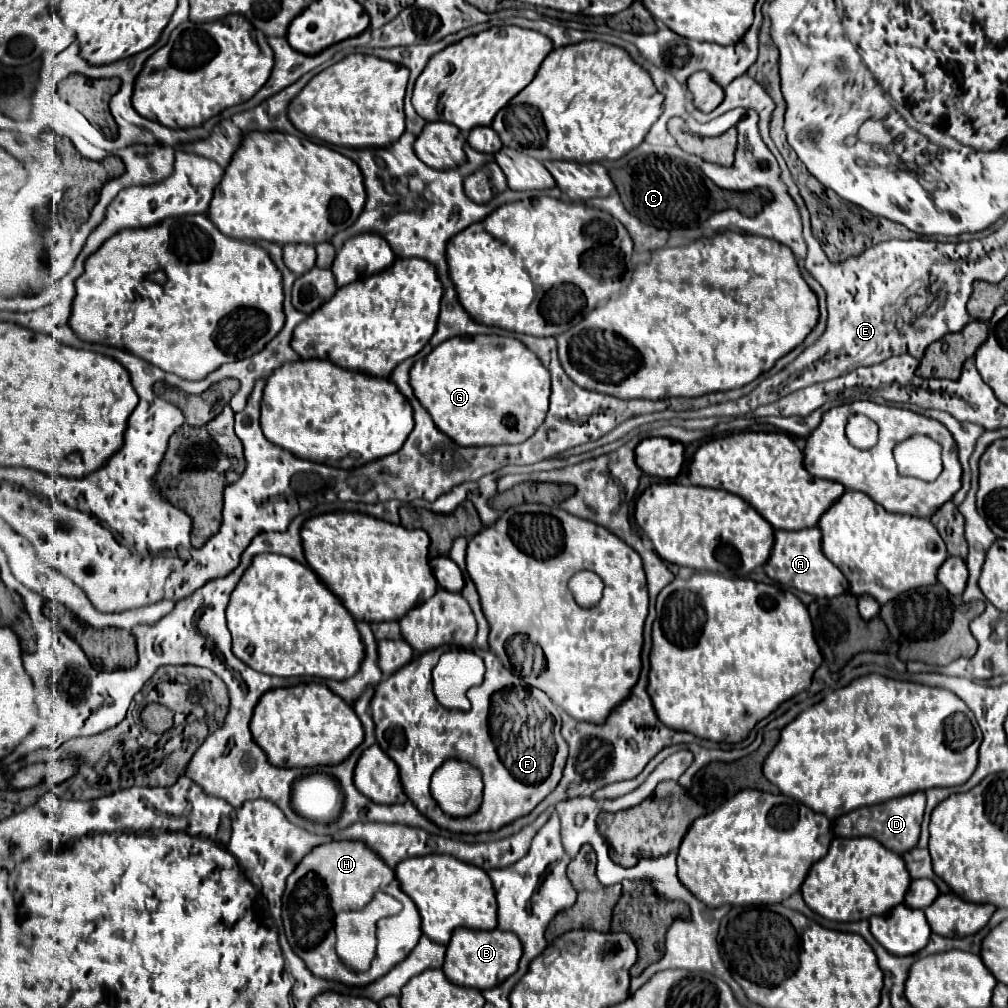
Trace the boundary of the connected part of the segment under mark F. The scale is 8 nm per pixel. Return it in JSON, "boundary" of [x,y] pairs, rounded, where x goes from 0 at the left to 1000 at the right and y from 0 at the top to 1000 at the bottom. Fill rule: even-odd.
{"boundary":[[[436,642],[436,644],[424,646],[420,650],[414,650],[402,662],[392,666],[384,676],[378,676],[374,680],[372,691],[368,695],[370,715],[372,715],[372,723],[374,723],[374,737],[394,757],[396,771],[398,771],[404,791],[428,816],[432,816],[438,822],[445,822],[449,826],[495,824],[497,820],[509,816],[511,813],[527,807],[533,801],[533,797],[537,797],[555,779],[559,761],[563,755],[563,737],[557,731],[557,707],[537,684],[519,680],[519,676],[515,672],[511,672],[507,666],[503,666],[489,646],[477,646],[483,668],[481,668],[481,676],[477,678],[477,688],[469,689],[467,705],[457,707],[457,705],[441,703],[430,691],[430,682],[428,682],[430,658],[434,658],[441,646],[443,646],[443,642]],[[447,751],[455,751],[459,755],[469,757],[473,763],[477,763],[479,777],[481,777],[479,797],[477,797],[475,805],[471,809],[467,809],[465,813],[457,813],[457,814],[441,809],[436,803],[436,799],[428,793],[428,787],[426,787],[426,777],[428,777],[430,765],[434,761],[438,761],[438,757]]]}

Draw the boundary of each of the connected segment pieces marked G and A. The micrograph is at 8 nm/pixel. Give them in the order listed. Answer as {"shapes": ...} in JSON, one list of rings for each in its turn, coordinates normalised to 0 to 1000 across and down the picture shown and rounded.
{"shapes":[[[[449,334],[411,360],[406,380],[432,424],[457,443],[519,439],[533,428],[545,406],[545,368],[509,334]]],[[[795,525],[795,527],[769,527],[769,541],[767,549],[759,561],[759,568],[783,582],[805,588],[809,592],[830,592],[842,586],[842,578],[836,568],[816,551],[814,547],[814,525]]]]}

